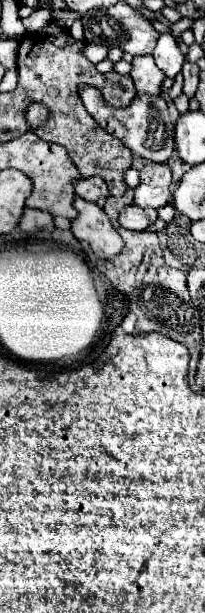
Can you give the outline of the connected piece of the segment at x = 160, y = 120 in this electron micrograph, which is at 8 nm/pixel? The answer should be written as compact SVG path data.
M91 96L87 102L87 112L91 116L95 116L95 120L101 124L101 128L105 132L115 134L119 140L123 140L123 144L127 144L127 148L143 158L147 158L149 162L167 162L167 158L173 152L173 124L169 120L169 110L167 110L167 102L161 96L137 96L131 100L129 106L125 108L111 108L109 104L105 104L99 96Z

